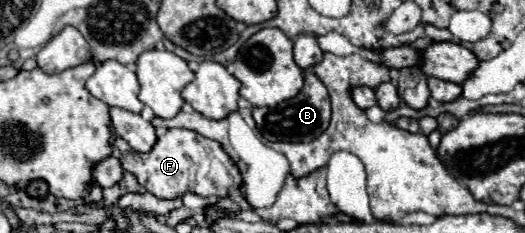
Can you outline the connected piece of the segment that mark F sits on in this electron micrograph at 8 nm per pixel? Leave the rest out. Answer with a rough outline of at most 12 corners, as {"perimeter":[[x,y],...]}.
{"perimeter":[[168,129],[124,171],[160,199],[226,197],[240,171],[218,143]]}

